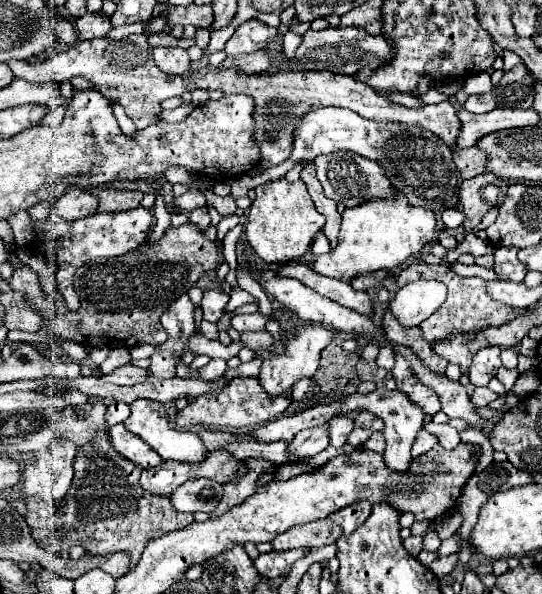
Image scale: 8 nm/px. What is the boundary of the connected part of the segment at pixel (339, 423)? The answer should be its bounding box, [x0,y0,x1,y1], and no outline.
[329,416,353,448]

